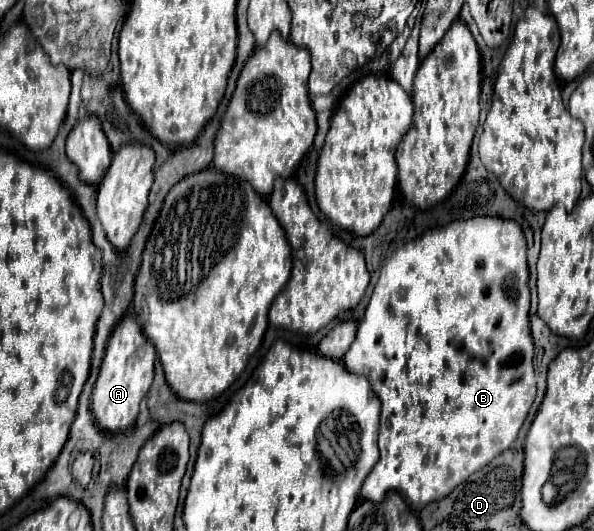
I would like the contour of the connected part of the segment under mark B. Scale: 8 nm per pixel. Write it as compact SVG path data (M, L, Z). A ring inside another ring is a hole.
M469 218L469 220L455 220L443 228L435 228L425 232L421 238L408 242L393 252L387 259L385 266L381 268L379 282L373 290L373 296L369 300L369 306L365 310L365 316L359 324L357 338L347 350L343 364L349 372L361 374L369 380L373 392L381 400L381 420L379 420L379 450L381 458L373 472L365 478L361 496L365 500L383 500L387 492L401 492L405 500L413 506L425 506L433 500L441 500L441 496L447 496L453 488L457 488L461 482L465 482L471 474L481 470L485 464L489 464L497 454L511 448L515 442L519 428L525 422L525 416L535 400L535 372L533 372L533 338L529 332L529 268L527 268L527 242L523 236L523 230L519 222L507 220L507 218ZM395 412L395 428L389 422ZM407 428L417 428L417 432L405 432Z

